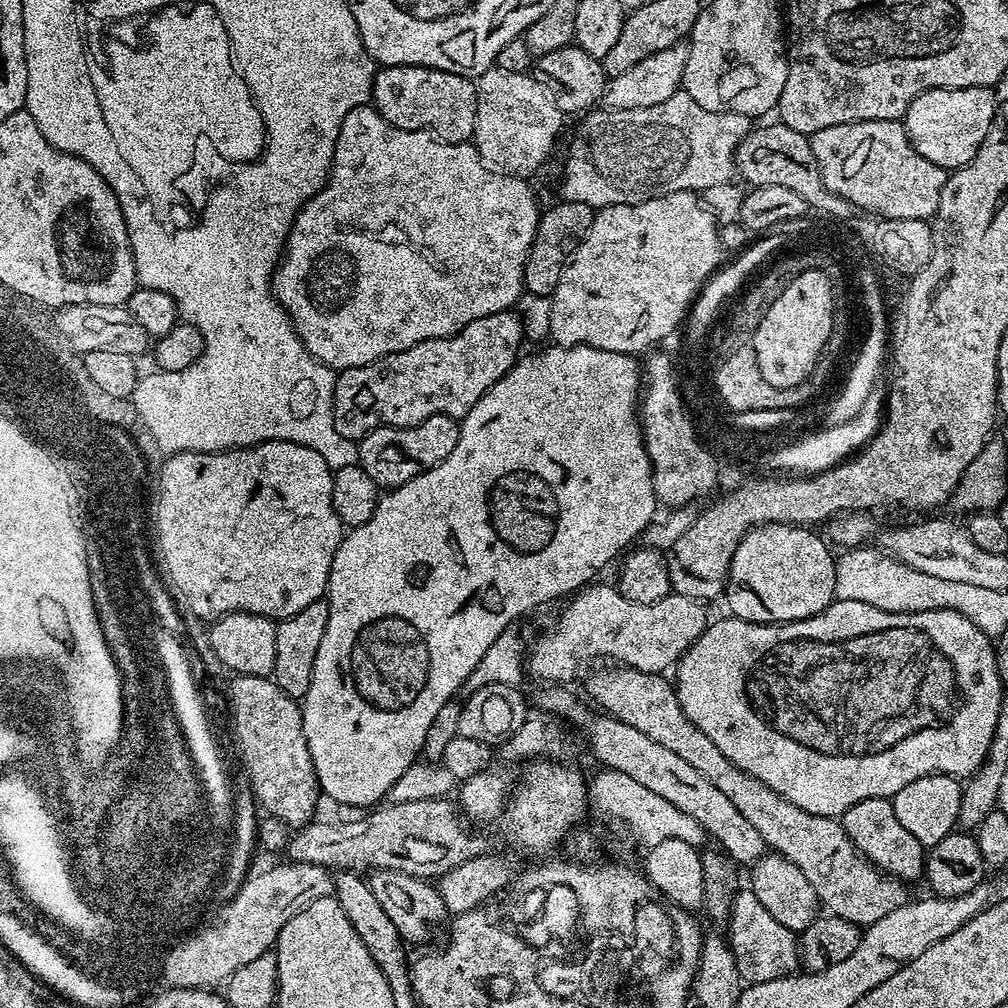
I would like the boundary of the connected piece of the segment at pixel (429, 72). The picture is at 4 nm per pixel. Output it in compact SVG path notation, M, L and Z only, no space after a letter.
M384 66L372 79L372 99L376 112L407 132L429 131L447 144L472 140L476 117L476 86L469 77L422 66Z

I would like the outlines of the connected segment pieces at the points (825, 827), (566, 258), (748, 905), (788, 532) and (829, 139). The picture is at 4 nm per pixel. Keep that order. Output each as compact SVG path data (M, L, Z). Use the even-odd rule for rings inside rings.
M608 666L605 672L596 672L589 678L588 692L597 709L618 718L618 722L626 722L626 726L634 726L634 730L666 746L666 750L674 750L674 754L690 762L702 778L714 782L715 788L730 798L738 814L742 814L742 818L746 818L746 822L762 834L765 845L802 870L807 881L814 886L819 903L831 915L846 918L846 922L857 926L867 926L909 902L910 894L904 889L907 887L901 881L885 876L865 856L861 856L837 817L810 814L734 766L734 762L730 762L726 754L722 754L722 750L718 750L718 746L702 734L702 730L695 728L690 718L686 718L676 698L673 681L667 675Z
M561 199L553 208L545 207L540 213L540 221L534 234L534 242L524 267L524 292L530 295L552 297L558 282L562 282L562 274L578 250L582 238L586 238L586 230L590 230L590 222L594 209L586 206L586 202L570 202Z
M750 890L737 892L734 906L730 914L730 922L726 929L726 942L732 947L734 962L738 966L738 974L745 985L758 982L774 982L783 976L791 976L798 968L798 936L797 933L782 926L769 911L764 910L762 903L758 902Z
M760 524L738 542L728 571L727 611L746 622L785 624L822 614L836 599L836 556L819 531L799 524Z
M863 120L842 126L826 126L826 130L812 133L810 139L818 170L822 174L822 182L826 182L826 190L850 202L853 209L860 211L861 208L864 212L873 212L876 218L886 220L914 218L931 221L936 215L949 173L934 166L934 162L922 158L922 154L914 150L908 132L900 120Z

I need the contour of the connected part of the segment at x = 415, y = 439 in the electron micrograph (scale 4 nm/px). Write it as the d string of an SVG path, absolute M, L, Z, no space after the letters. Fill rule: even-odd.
M431 416L426 422L413 428L375 428L359 441L359 465L370 478L374 478L376 487L391 490L410 482L419 472L433 468L446 458L458 446L460 426L450 416Z

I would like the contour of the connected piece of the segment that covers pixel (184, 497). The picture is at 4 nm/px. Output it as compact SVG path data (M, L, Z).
M264 440L251 448L230 448L227 452L207 452L203 457L191 457L190 454L177 456L170 461L166 474L162 477L163 496L161 501L161 539L163 571L170 581L171 587L178 593L179 599L200 620L211 622L231 612L249 612L259 616L267 616L273 622L279 622L288 616L298 614L298 610L306 610L310 602L321 599L328 591L330 566L334 562L334 554L346 529L340 523L334 510L332 497L333 468L324 461L310 446L298 446L294 442L281 440Z

